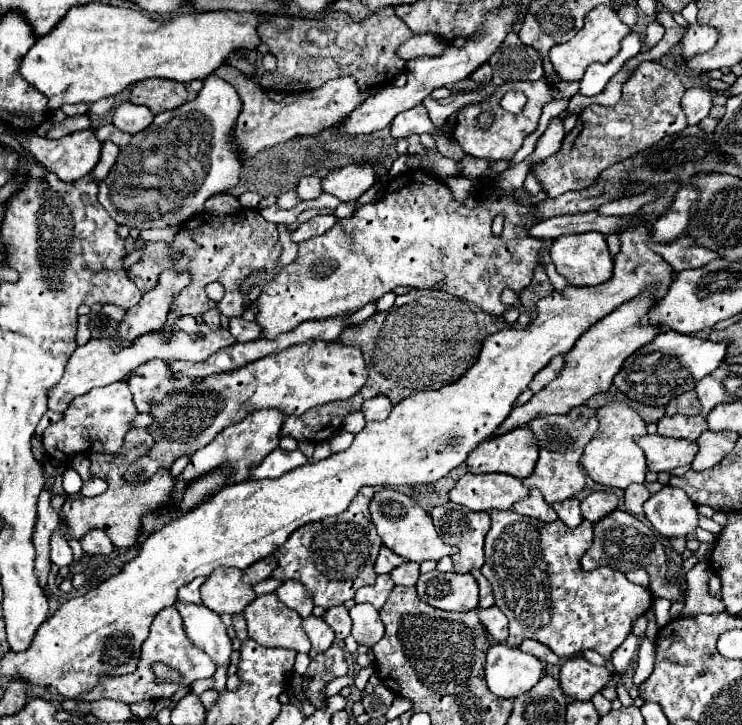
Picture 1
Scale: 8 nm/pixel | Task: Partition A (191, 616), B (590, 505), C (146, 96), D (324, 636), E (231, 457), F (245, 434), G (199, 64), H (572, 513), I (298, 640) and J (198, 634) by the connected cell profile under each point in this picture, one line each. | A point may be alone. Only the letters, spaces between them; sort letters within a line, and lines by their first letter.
A J
B
C
D
E F
G
H
I

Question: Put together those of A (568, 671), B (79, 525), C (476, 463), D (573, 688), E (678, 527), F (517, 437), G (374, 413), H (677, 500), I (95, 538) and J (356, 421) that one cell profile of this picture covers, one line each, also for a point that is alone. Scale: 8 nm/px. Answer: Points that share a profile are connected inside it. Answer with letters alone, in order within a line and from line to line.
A D
B
C F
E H
G
I
J

